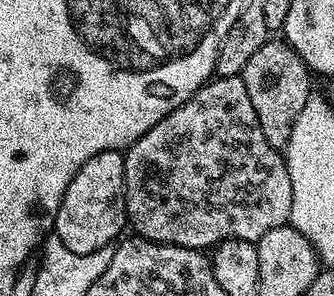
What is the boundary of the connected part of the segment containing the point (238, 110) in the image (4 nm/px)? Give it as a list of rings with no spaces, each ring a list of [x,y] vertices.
[[[239,75],[234,77],[216,77],[199,87],[192,96],[178,109],[174,109],[154,129],[142,133],[138,141],[131,143],[123,152],[124,156],[124,214],[130,227],[141,239],[149,239],[155,243],[165,243],[175,247],[195,247],[197,249],[211,249],[223,239],[261,239],[270,229],[285,226],[292,217],[292,186],[288,164],[283,154],[266,141],[262,134],[262,125],[258,125],[258,113],[254,113],[254,105],[250,101],[250,93],[246,93],[246,85]]]

